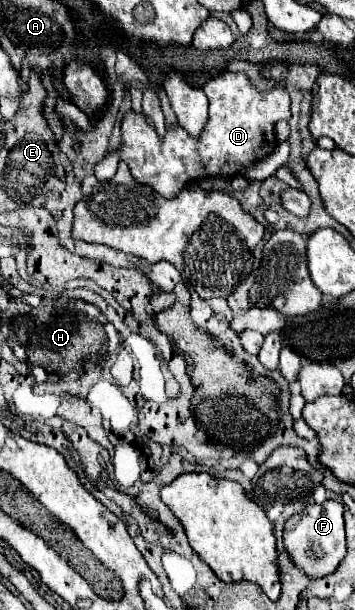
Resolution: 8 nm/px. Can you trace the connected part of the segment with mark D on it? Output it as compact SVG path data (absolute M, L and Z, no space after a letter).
M220 72L218 76L208 78L202 84L204 94L208 96L210 102L210 118L202 130L200 136L190 136L182 126L174 124L166 130L164 138L156 136L156 128L152 124L146 122L146 118L142 114L136 112L126 112L122 118L122 126L120 126L120 146L116 150L110 150L96 166L94 166L94 176L98 180L110 180L110 176L114 176L118 162L126 162L130 166L132 176L142 182L142 184L150 184L158 194L166 196L166 198L174 198L182 186L190 180L200 180L206 176L220 176L220 178L234 178L242 172L242 168L270 156L274 152L274 148L278 146L278 138L276 138L276 122L280 120L288 120L290 118L290 94L282 84L276 84L272 90L260 92L258 88L252 86L250 78L246 74L232 74L232 72Z

